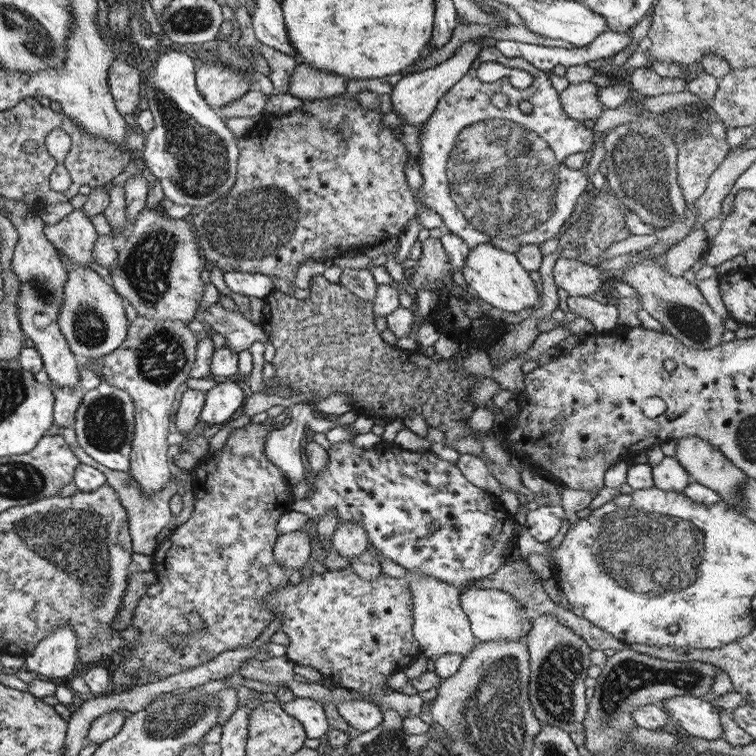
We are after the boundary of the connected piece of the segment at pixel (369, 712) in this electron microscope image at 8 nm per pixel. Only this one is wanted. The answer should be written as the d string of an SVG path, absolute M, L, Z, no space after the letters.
M346 700L336 705L336 710L348 722L354 734L376 728L384 718L378 706L365 701Z

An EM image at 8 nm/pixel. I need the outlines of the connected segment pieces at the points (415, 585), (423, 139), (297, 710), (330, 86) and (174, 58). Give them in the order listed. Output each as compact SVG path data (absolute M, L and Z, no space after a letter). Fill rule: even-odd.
M406 570L406 577L410 578L412 631L420 645L420 656L436 660L444 654L460 653L466 657L476 647L478 641L471 632L469 619L460 607L459 591L454 586L437 580L434 576L421 574L420 571Z
M498 48L487 49L481 51L476 60L474 60L470 71L465 74L465 76L450 90L447 94L438 102L438 105L435 107L435 111L430 116L430 119L422 126L422 134L420 136L420 155L417 159L419 162L419 169L422 173L422 186L420 186L420 192L416 192L416 197L418 197L418 206L425 206L425 208L430 208L434 210L443 221L445 229L456 236L460 236L464 242L466 242L469 250L476 248L478 244L482 242L489 241L490 244L498 246L498 248L504 248L506 252L518 252L521 246L526 244L538 244L546 242L549 238L559 237L560 228L565 225L566 221L572 216L574 210L576 210L576 202L578 198L584 194L586 186L590 178L587 176L585 169L569 169L565 164L564 160L568 156L576 153L585 153L590 154L594 147L594 142L597 142L598 135L592 132L584 126L582 121L570 119L568 116L565 116L565 113L562 111L560 102L558 101L559 92L556 91L548 77L548 72L544 72L535 68L533 64L530 64L524 58L508 58L504 56ZM484 62L498 62L502 66L510 69L522 69L534 77L534 82L531 86L528 86L525 90L516 90L514 89L508 78L502 78L500 81L492 83L481 82L476 77L476 70ZM494 92L501 92L505 94L508 99L510 99L510 104L502 110L496 108L491 104L491 95Z
M295 698L292 702L281 704L282 709L304 727L307 738L320 738L329 731L324 702L312 698Z
M297 61L294 73L288 82L290 96L303 102L315 99L322 100L344 94L348 80L332 73L324 73L310 65Z
M163 49L156 58L156 69L148 74L142 92L148 99L148 110L153 115L155 124L152 131L145 136L141 151L146 168L162 186L164 198L169 198L172 204L204 208L224 196L234 186L237 178L239 140L226 126L225 120L206 103L198 91L195 82L196 65L197 62L184 52L173 49Z

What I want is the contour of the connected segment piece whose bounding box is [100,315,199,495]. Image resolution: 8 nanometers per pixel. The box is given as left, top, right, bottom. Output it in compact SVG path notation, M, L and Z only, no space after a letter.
M137 315L134 320L132 320L132 323L130 323L126 339L124 339L124 342L119 346L117 350L114 350L111 354L108 354L104 360L102 360L102 365L100 366L100 370L102 370L102 376L104 376L104 380L108 382L108 384L112 386L116 386L116 388L120 388L124 390L124 392L128 392L132 398L132 402L134 402L134 418L136 418L136 430L134 431L134 439L132 439L132 451L130 451L130 475L140 483L140 487L144 489L144 493L146 495L154 495L156 491L160 491L166 483L172 482L172 466L167 460L167 450L170 444L166 442L166 439L168 439L168 433L170 433L170 430L168 426L170 426L170 410L172 410L172 406L174 406L174 399L176 398L176 392L178 392L178 388L184 384L184 382L187 382L188 377L190 376L190 369L192 369L196 352L197 352L197 346L198 346L198 340L199 336L196 334L196 332L193 332L188 327L188 324L176 320L176 319L148 319L142 315Z

